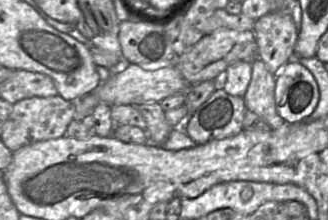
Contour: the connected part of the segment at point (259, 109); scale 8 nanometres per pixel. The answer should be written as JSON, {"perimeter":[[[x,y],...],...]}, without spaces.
{"perimeter":[[[255,58],[251,64],[251,80],[243,96],[245,107],[263,118],[272,129],[279,128],[285,120],[276,111],[276,74],[270,72],[259,58]]]}

